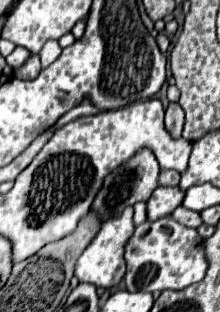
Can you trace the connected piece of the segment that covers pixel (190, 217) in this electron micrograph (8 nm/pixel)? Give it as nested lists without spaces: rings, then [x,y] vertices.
[[[178,206],[178,208],[174,210],[172,218],[174,218],[174,220],[178,220],[180,224],[188,226],[188,228],[198,228],[198,226],[202,224],[202,218],[200,218],[200,214],[198,214],[198,212],[192,212],[192,210],[184,208],[184,206]]]

